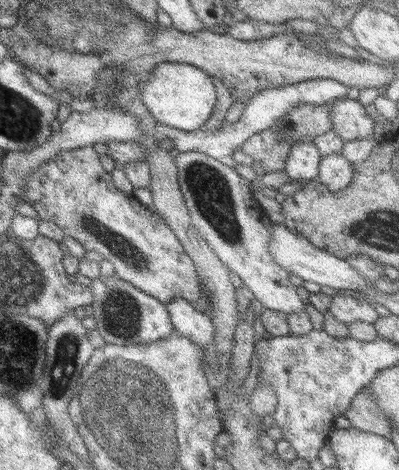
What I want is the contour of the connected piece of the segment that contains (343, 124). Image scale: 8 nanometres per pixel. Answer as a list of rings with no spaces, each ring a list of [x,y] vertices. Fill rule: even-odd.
[[[347,97],[332,101],[332,129],[346,141],[373,136],[373,125],[374,118],[359,101]]]

